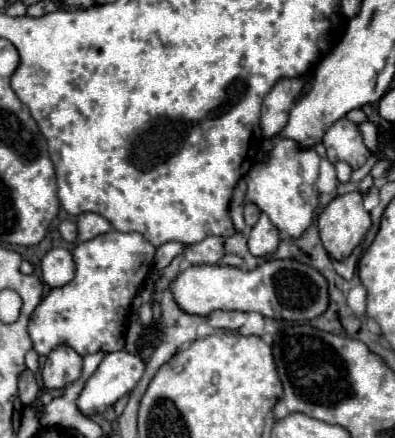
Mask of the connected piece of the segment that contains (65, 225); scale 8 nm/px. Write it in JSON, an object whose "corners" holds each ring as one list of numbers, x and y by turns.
{"corners":[[62,220,60,226,58,226,58,230,60,230,60,236,62,236,66,242,74,242,74,240,76,240,76,224,74,224,74,222]]}

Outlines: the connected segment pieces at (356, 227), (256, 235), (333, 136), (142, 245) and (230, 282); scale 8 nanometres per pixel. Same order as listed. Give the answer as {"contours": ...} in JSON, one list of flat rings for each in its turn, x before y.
{"contours":[[[360,192,336,196,318,216,320,240,334,260,344,260,360,244,370,228,370,214,362,206]],[[260,216,258,224,250,230,248,236,248,248,254,256,268,256,272,252,276,252,280,242,280,232,278,228,268,220,268,216]],[[348,118,338,120,324,134,322,142,326,146,326,154,332,164,336,164,338,160,344,160,346,164,352,166,352,170,360,168,372,156,372,152,364,146,358,124,350,122]],[[110,230,92,240,80,242,72,250,76,264,74,280,66,286,52,288,50,294,36,306,30,318,30,338,38,354,48,356,56,346,64,344,80,356,94,352,124,350,124,334,132,300,150,276,156,248,138,232,124,234]],[[270,260,256,270,244,272,232,266,190,266,182,270,170,284,176,304,186,314,208,316,214,310,242,310,260,312,268,318,284,320,312,320,320,316,328,306,328,282,326,278,296,260]]]}

